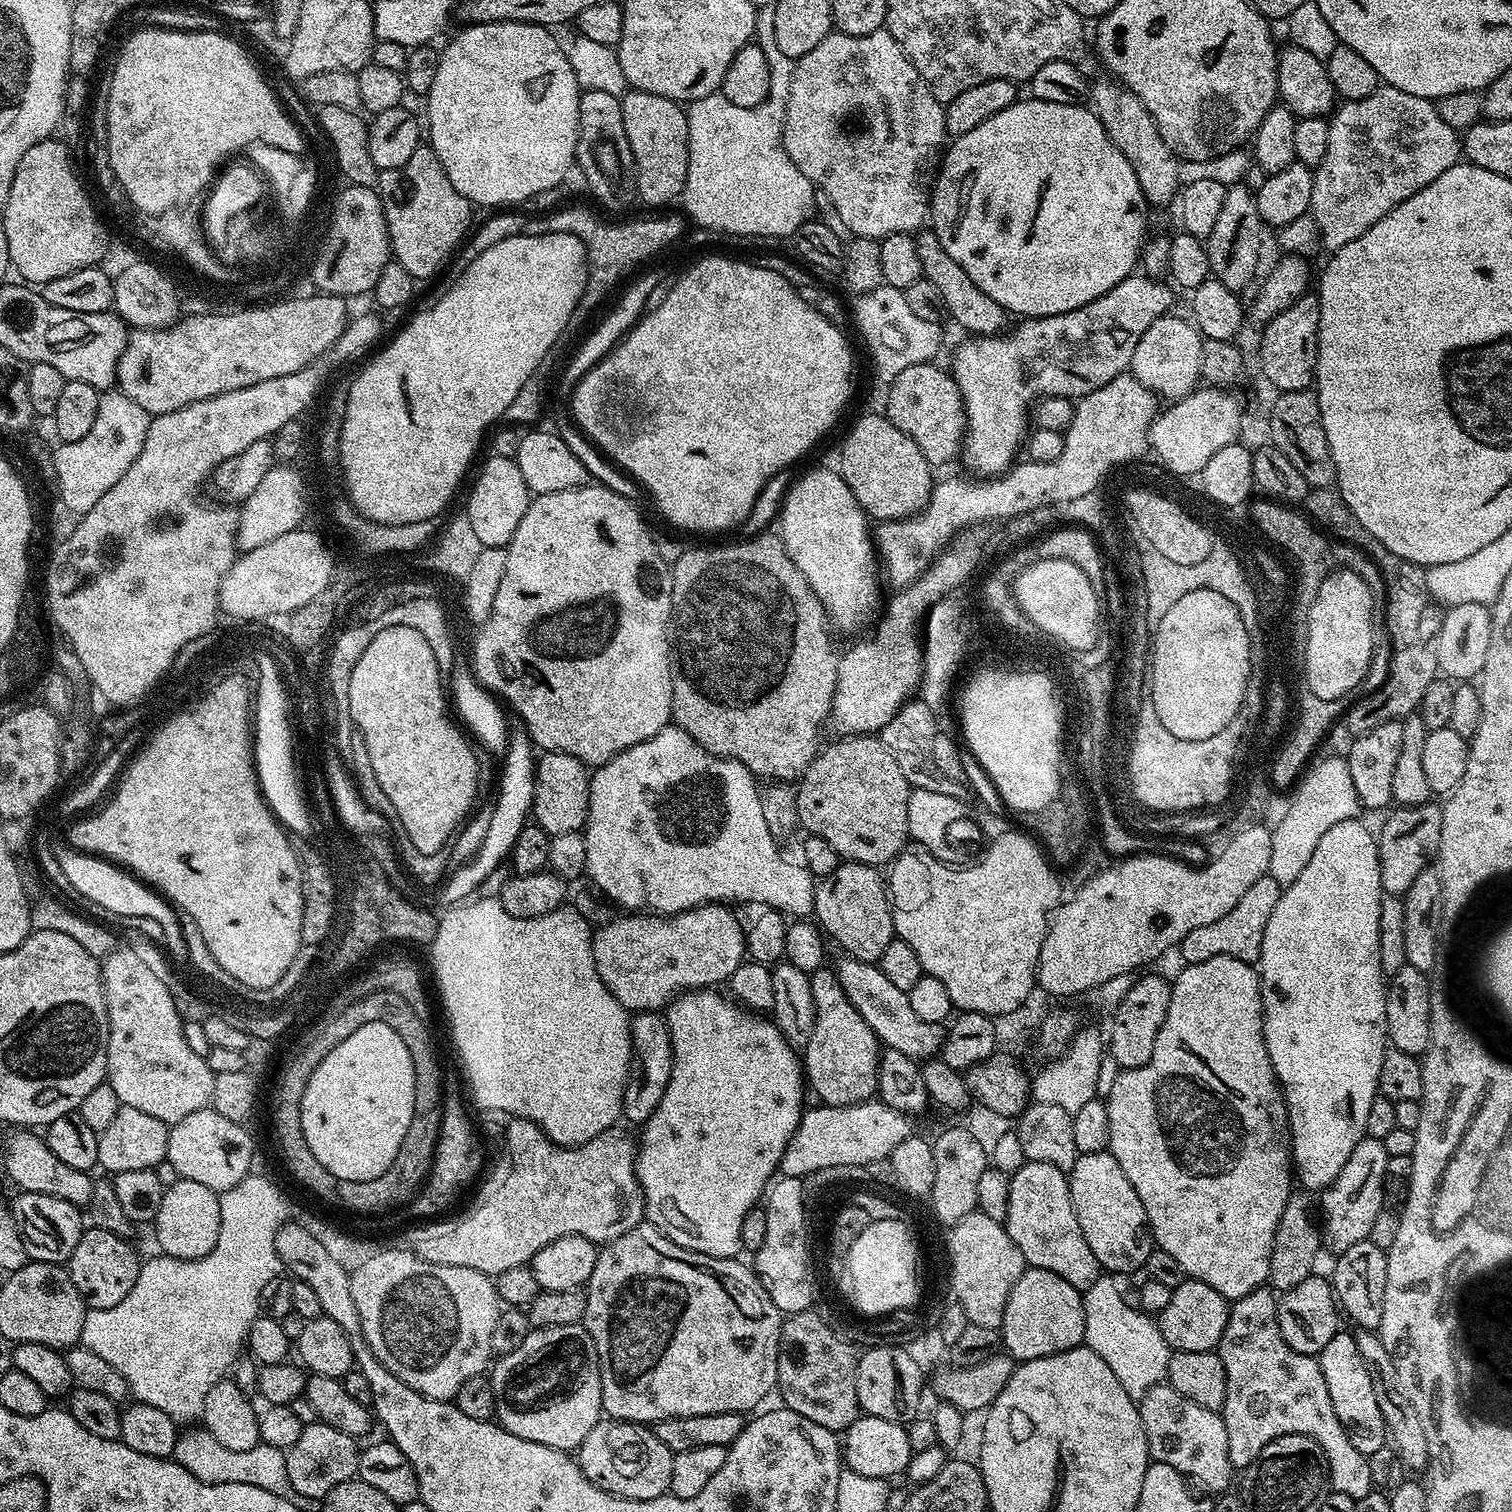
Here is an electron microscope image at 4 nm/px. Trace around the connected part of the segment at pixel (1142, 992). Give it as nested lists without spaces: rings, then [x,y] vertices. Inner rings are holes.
[[[1144,976],[1133,979],[1130,990],[1115,1008],[1111,1009],[1112,1029],[1106,1032],[1106,1048],[1121,1070],[1146,1066],[1150,1054],[1154,1054],[1154,1042],[1158,1042],[1158,1030],[1166,1022],[1166,1010],[1170,1010],[1172,985],[1169,977]]]

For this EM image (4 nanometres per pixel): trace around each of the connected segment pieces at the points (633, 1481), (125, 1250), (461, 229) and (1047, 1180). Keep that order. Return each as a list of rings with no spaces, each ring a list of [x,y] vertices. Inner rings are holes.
[[[601,1418],[594,1430],[590,1430],[590,1434],[586,1434],[586,1438],[580,1443],[578,1463],[582,1474],[586,1474],[591,1484],[606,1490],[612,1496],[620,1496],[623,1500],[649,1500],[663,1496],[669,1491],[673,1455],[665,1444],[658,1442],[651,1427],[633,1424],[630,1420]]]
[[[95,1226],[89,1229],[89,1232],[84,1230],[79,1233],[80,1241],[73,1246],[72,1257],[66,1261],[68,1277],[89,1309],[118,1306],[118,1302],[130,1294],[138,1278],[141,1257],[136,1257],[135,1250],[127,1244],[129,1241],[125,1237]]]
[[[422,146],[406,166],[383,169],[378,176],[378,191],[395,263],[404,267],[416,282],[428,280],[439,272],[441,275],[473,227],[474,205],[454,190],[454,182],[446,178],[446,170],[442,170],[436,153],[431,147]]]
[[[1030,1160],[1010,1177],[1010,1210],[1006,1227],[1014,1246],[1022,1250],[1025,1265],[1050,1270],[1050,1274],[1058,1274],[1058,1278],[1070,1282],[1070,1286],[1081,1290],[1094,1286],[1094,1282],[1102,1274],[1098,1258],[1094,1258],[1094,1250],[1090,1250],[1082,1234],[1082,1226],[1078,1226],[1078,1218],[1074,1214],[1074,1206],[1070,1198],[1068,1177],[1065,1172],[1058,1170],[1058,1166]]]

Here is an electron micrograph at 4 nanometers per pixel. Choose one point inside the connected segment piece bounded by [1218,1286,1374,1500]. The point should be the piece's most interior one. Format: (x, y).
(1271, 1391)

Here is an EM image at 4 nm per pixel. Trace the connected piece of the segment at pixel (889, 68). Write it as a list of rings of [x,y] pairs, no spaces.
[[[833,30],[826,38],[822,38],[822,42],[818,42],[818,46],[814,46],[814,50],[810,50],[810,54],[801,56],[796,61],[794,78],[790,82],[790,94],[784,107],[784,149],[786,154],[790,154],[794,166],[798,166],[798,170],[802,170],[802,174],[806,174],[806,178],[810,178],[810,182],[816,185],[817,189],[825,191],[827,197],[834,202],[839,217],[849,227],[852,236],[868,236],[872,240],[880,240],[899,232],[912,234],[923,225],[920,223],[923,220],[925,223],[930,216],[932,186],[940,166],[942,153],[946,148],[944,110],[945,105],[936,101],[930,86],[920,77],[918,70],[902,50],[902,46],[894,42],[894,38],[887,30],[865,36],[851,36]]]

